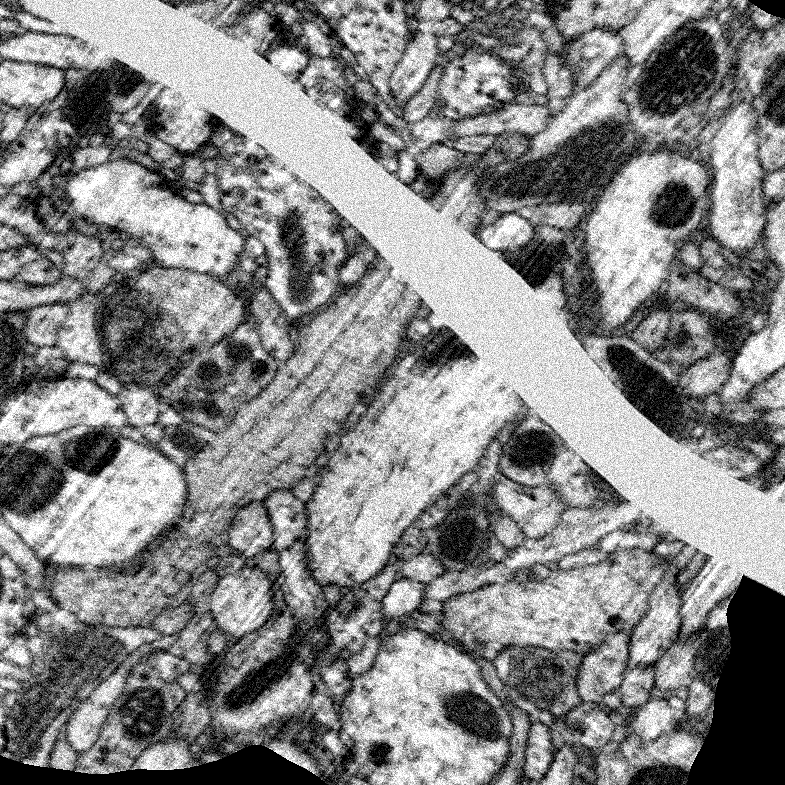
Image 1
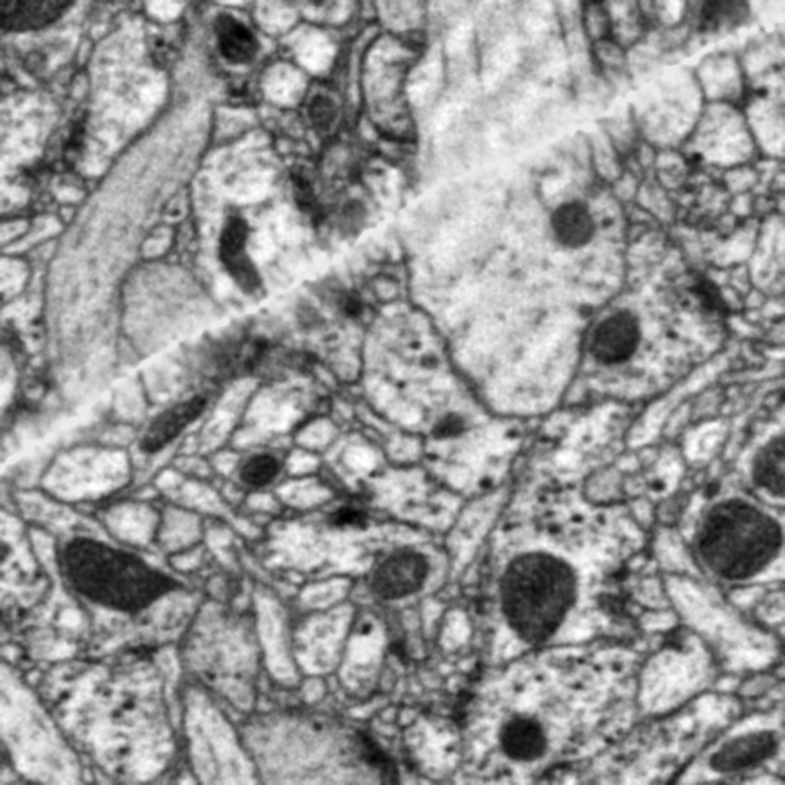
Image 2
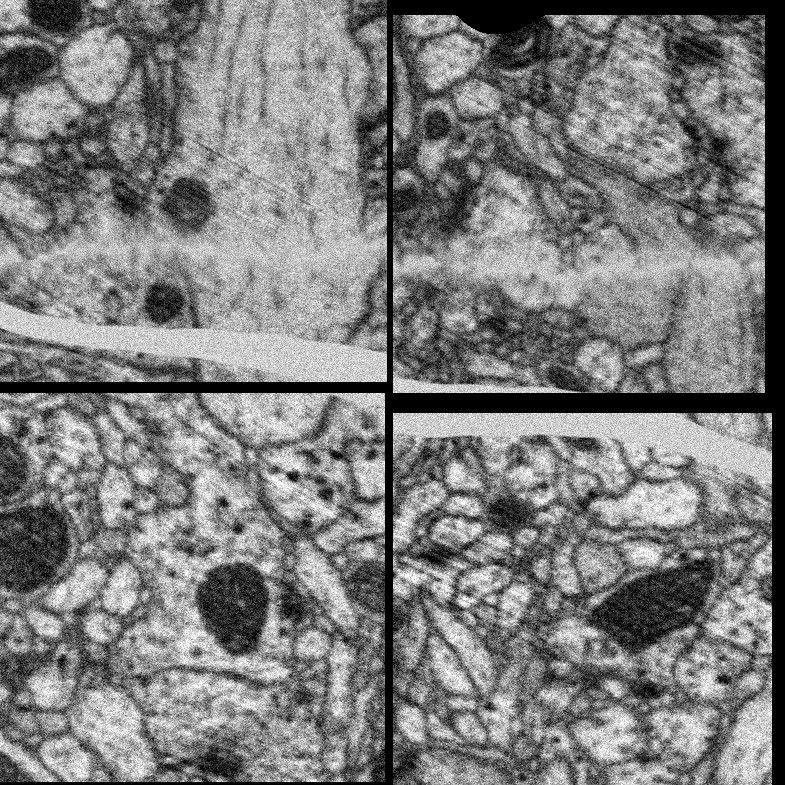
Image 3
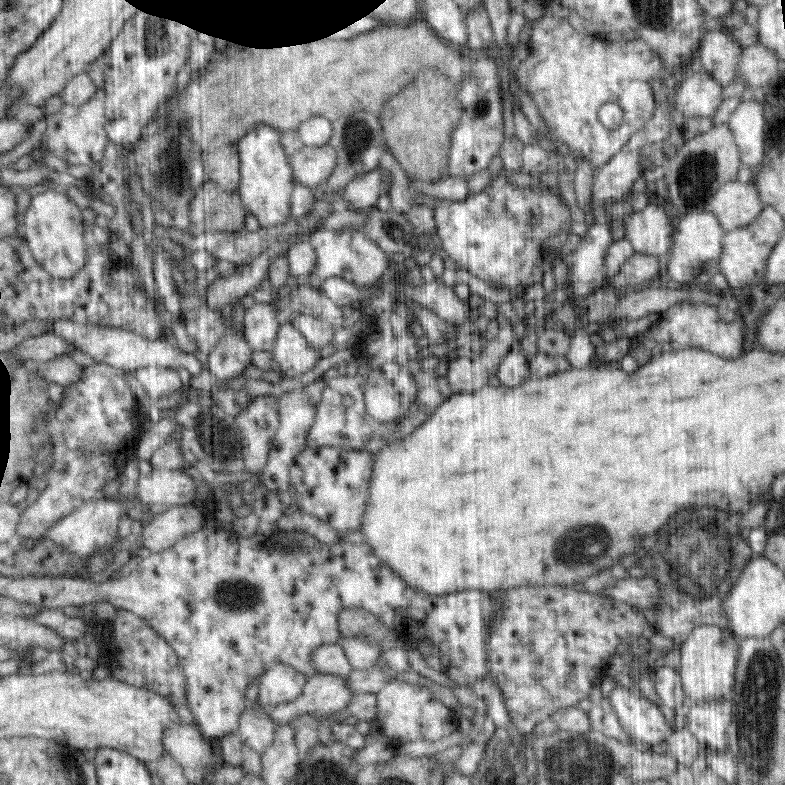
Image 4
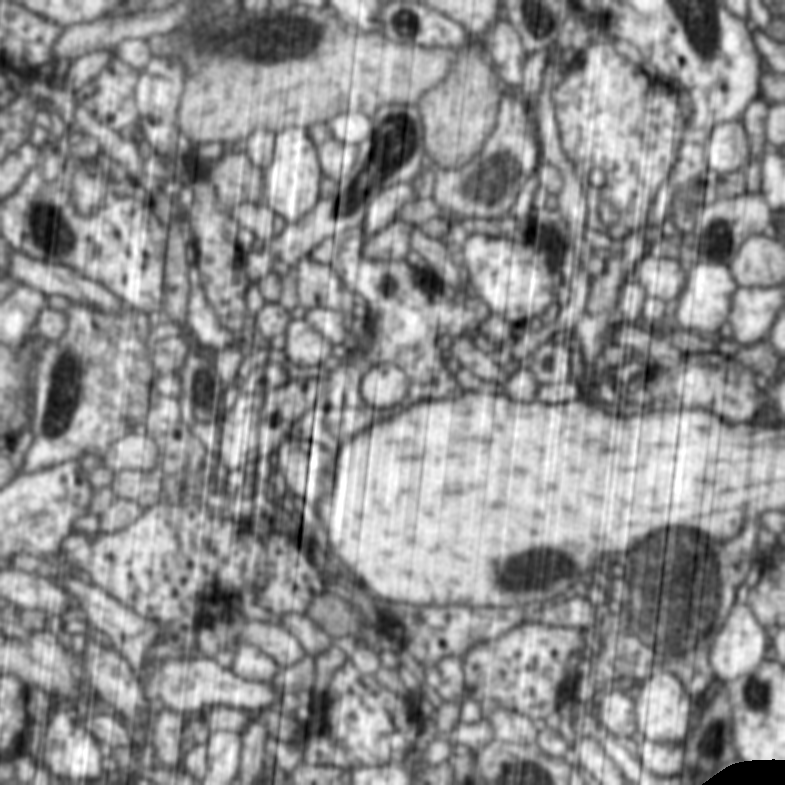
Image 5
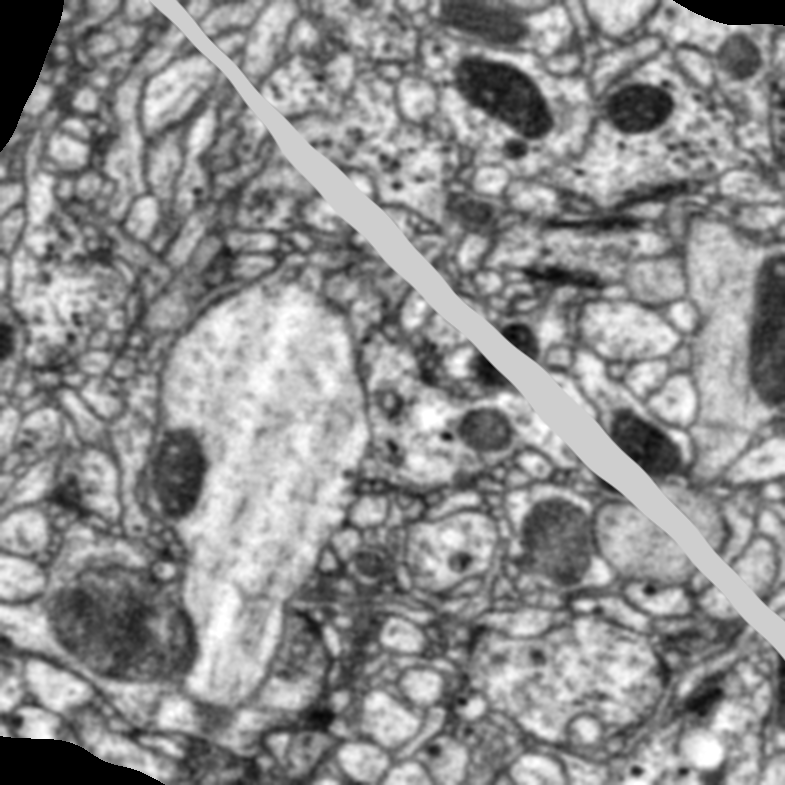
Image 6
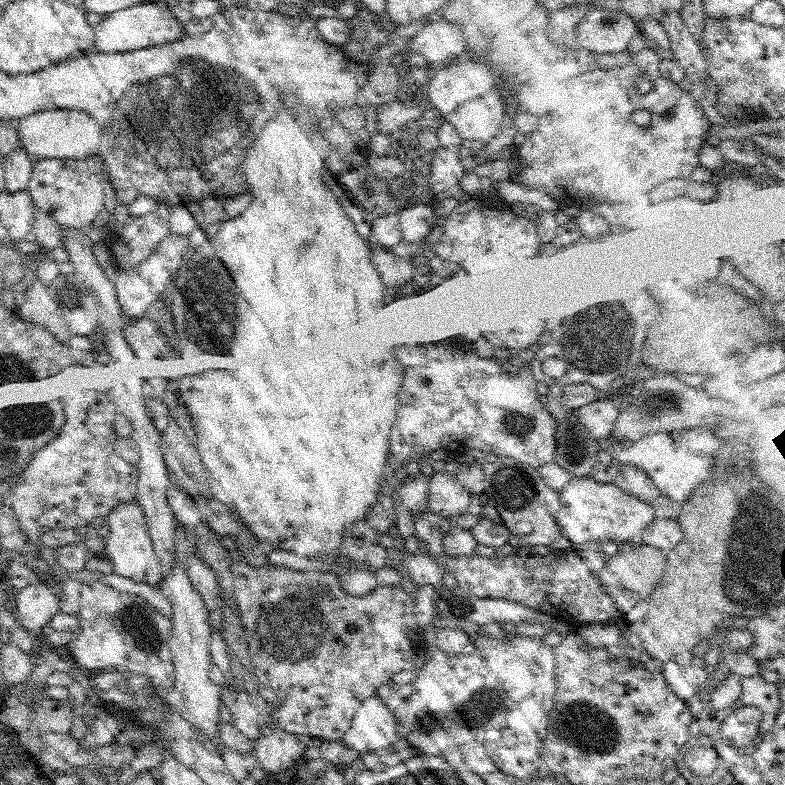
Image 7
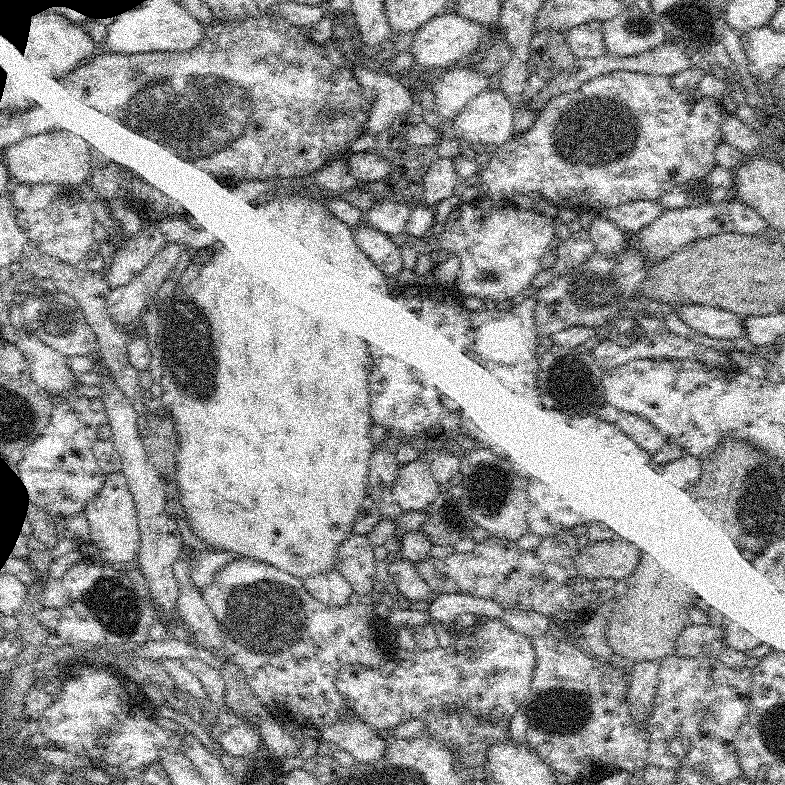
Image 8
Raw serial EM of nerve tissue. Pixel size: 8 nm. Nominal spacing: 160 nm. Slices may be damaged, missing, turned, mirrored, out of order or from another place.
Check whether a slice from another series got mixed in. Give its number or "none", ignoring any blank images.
1

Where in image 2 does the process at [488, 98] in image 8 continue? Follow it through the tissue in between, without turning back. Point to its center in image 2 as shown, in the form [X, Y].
[283, 84]

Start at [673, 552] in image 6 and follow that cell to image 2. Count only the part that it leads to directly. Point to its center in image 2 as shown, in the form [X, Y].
[183, 312]

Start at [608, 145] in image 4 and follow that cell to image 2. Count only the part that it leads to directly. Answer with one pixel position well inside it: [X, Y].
[126, 87]

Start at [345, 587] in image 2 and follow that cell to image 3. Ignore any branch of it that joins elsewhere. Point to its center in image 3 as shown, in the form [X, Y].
[472, 649]

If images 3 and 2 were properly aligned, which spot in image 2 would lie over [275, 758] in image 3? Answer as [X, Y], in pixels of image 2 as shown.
[501, 753]

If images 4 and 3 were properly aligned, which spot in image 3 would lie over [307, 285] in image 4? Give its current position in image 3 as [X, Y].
[509, 497]

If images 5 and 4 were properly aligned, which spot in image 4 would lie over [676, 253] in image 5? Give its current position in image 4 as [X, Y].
[654, 214]

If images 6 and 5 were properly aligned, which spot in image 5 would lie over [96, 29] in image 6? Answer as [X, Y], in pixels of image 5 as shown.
[105, 765]

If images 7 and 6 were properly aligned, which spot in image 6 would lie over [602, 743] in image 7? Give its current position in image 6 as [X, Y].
[653, 108]

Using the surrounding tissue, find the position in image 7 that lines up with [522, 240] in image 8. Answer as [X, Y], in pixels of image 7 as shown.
[514, 236]

